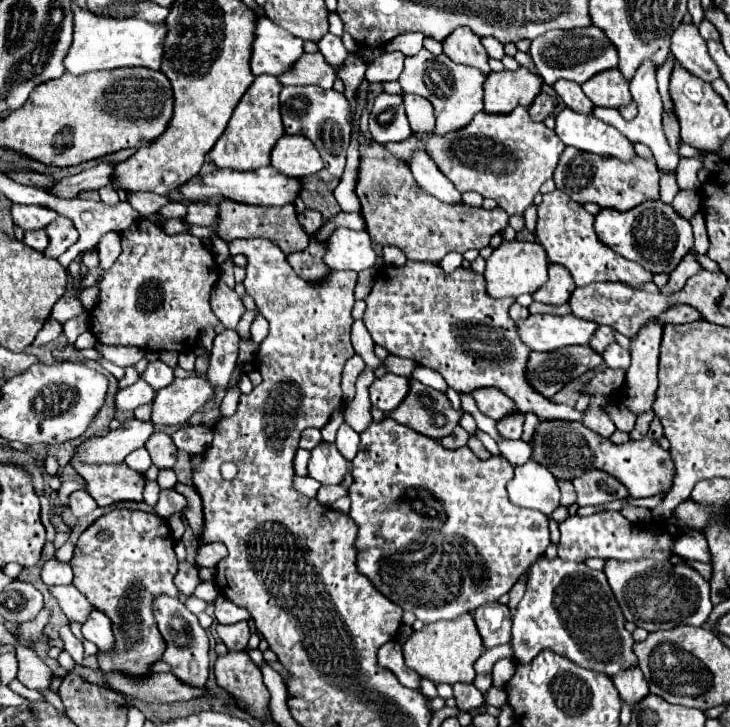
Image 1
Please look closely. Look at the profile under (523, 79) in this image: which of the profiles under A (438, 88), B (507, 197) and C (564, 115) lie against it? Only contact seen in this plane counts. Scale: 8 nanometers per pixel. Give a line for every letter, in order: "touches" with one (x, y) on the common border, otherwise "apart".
A: touches (482, 94)
B: touches (504, 113)
C: apart

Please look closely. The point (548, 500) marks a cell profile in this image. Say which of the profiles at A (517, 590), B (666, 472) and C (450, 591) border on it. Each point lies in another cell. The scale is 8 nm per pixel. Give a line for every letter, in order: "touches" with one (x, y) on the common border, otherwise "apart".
A: apart
B: touches (546, 468)
C: touches (520, 505)

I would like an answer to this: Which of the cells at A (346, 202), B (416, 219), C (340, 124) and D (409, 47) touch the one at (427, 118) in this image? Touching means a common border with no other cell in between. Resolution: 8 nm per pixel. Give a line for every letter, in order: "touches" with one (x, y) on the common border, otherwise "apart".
A: apart
B: apart
C: apart
D: apart

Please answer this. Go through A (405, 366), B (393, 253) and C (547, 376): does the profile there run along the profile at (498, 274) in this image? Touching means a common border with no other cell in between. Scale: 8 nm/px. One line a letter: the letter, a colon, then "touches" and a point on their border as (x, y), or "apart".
A: apart
B: apart
C: apart

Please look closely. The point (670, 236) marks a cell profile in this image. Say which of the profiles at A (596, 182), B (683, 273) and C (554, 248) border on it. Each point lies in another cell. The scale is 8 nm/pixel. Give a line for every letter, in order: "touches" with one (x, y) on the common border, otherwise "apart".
A: touches (631, 208)
B: touches (679, 262)
C: touches (616, 251)

